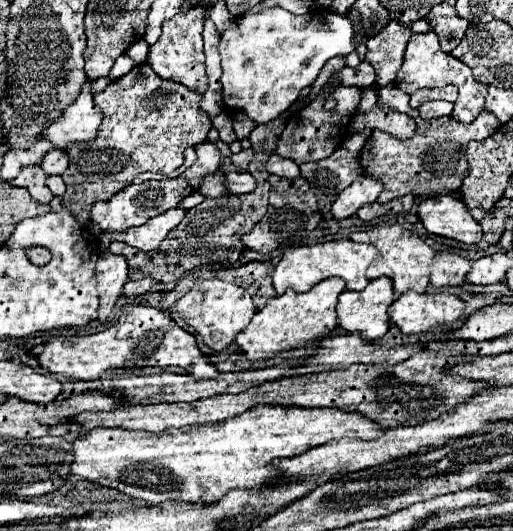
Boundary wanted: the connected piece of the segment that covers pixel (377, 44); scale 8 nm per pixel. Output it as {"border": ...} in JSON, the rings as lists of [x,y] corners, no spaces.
{"border":[[[390,21],[388,27],[366,41],[368,53],[366,53],[366,61],[374,67],[376,71],[376,89],[386,87],[390,83],[394,83],[398,69],[402,67],[402,57],[404,57],[404,49],[408,45],[412,31],[408,27],[404,27],[402,23]]]}

